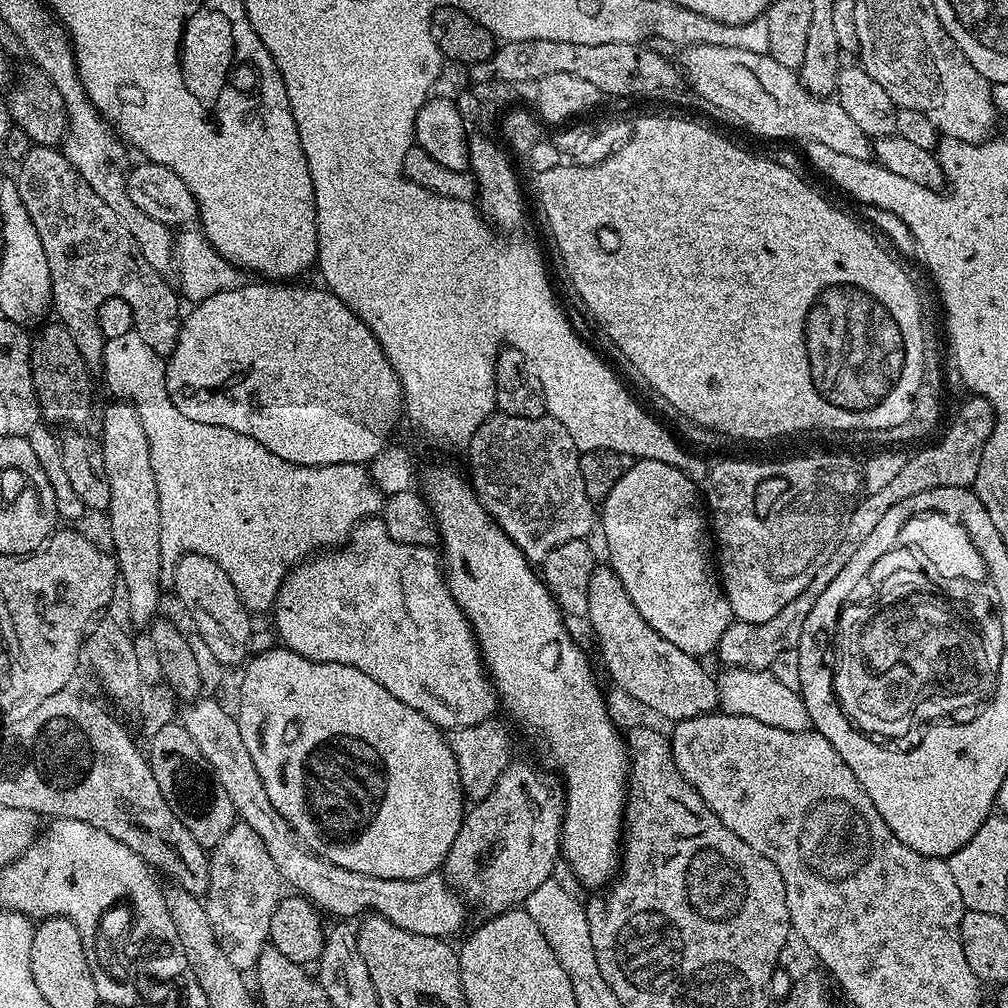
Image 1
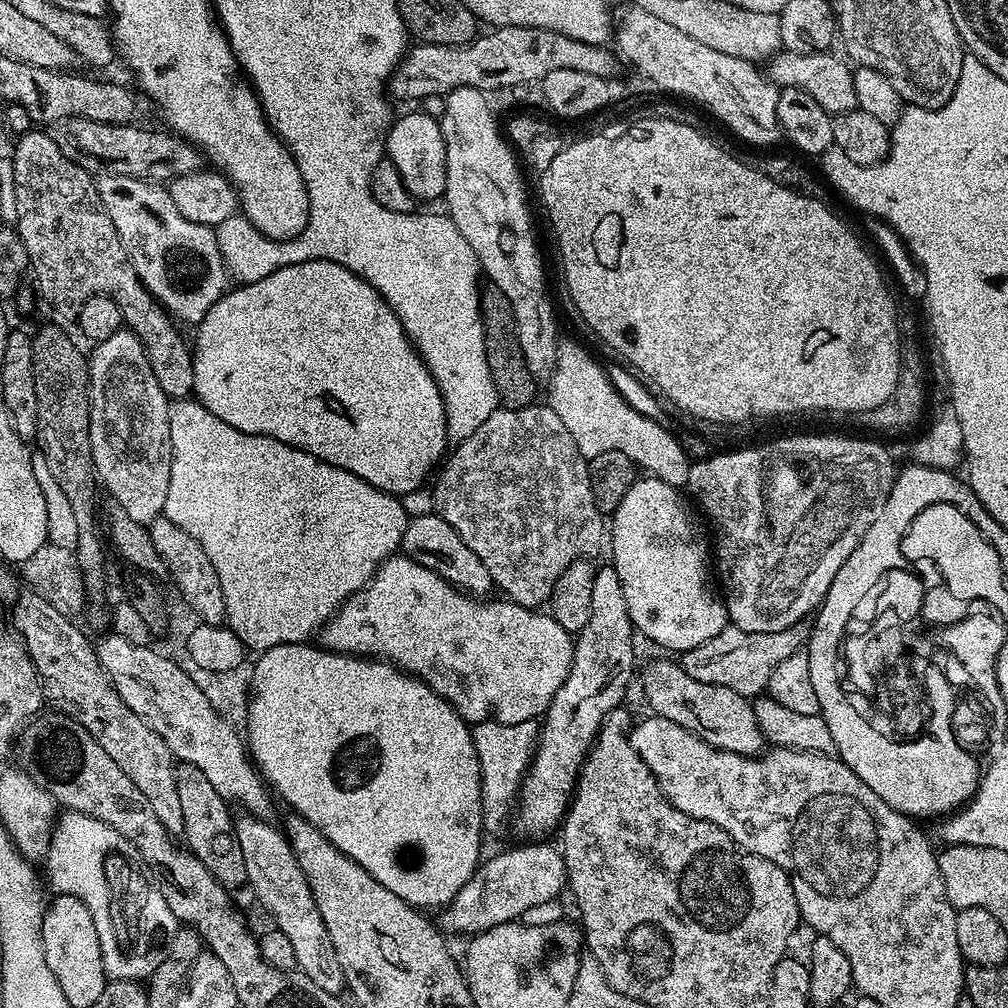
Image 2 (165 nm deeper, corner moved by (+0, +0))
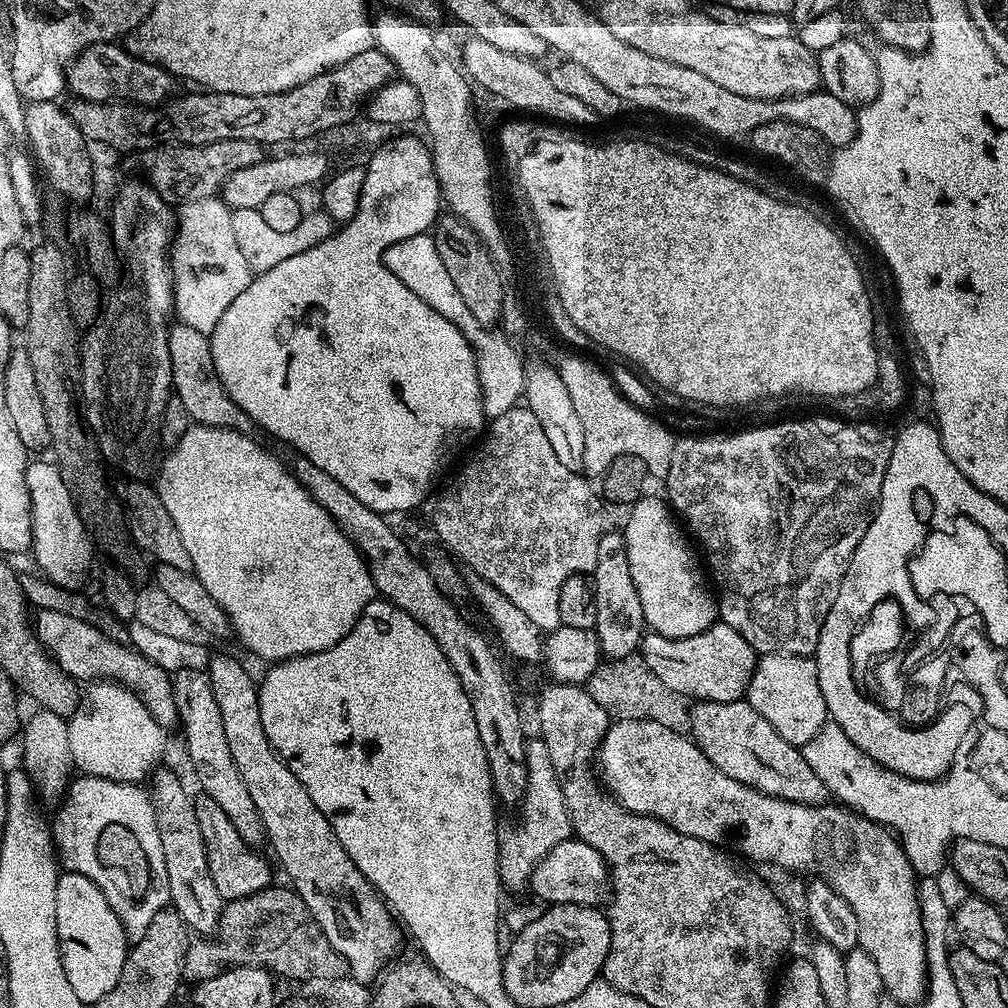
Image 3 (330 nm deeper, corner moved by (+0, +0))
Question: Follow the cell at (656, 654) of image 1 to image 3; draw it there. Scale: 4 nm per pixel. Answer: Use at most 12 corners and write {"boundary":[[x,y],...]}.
{"boundary":[[747,699],[691,705],[722,774],[799,804],[829,799],[803,751]]}

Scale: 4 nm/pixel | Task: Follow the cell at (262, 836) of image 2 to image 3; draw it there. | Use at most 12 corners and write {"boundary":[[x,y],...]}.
{"boundary":[[207,671],[175,673],[172,693],[199,791],[248,844],[262,814],[230,754]]}

